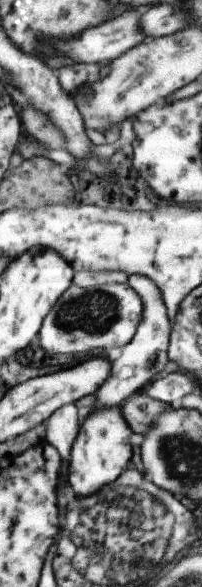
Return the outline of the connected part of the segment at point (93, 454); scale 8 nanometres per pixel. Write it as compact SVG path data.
M120 406L93 408L84 414L71 448L68 465L68 485L71 485L77 497L93 498L103 485L113 483L123 473L133 452L131 433L133 431L123 419Z

